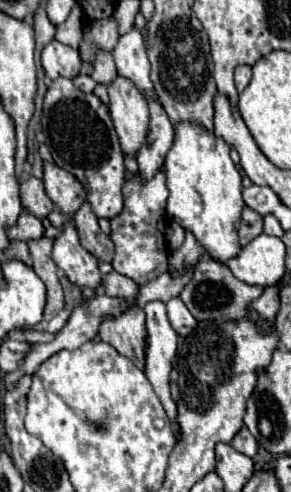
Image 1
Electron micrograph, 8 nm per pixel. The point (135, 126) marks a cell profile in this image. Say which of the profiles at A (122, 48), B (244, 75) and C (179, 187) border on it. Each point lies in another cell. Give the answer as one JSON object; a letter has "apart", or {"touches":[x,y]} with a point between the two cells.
{"A":{"touches":[133,86]},"B":"apart","C":"apart"}

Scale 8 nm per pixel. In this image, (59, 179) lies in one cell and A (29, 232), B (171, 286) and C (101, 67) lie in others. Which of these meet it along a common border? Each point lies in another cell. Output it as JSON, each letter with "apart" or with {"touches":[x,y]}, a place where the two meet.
{"A":"apart","B":"apart","C":"apart"}

